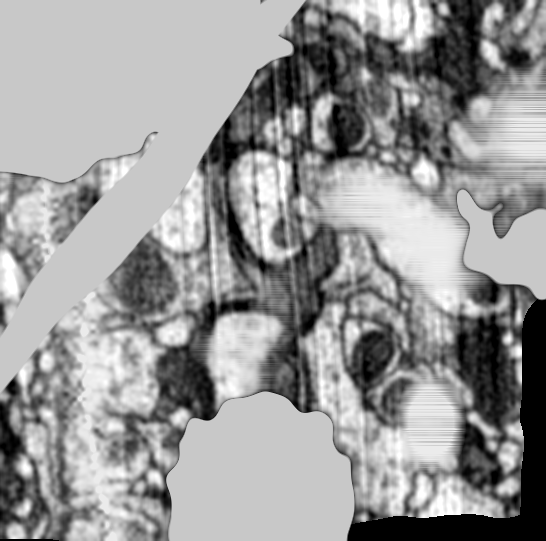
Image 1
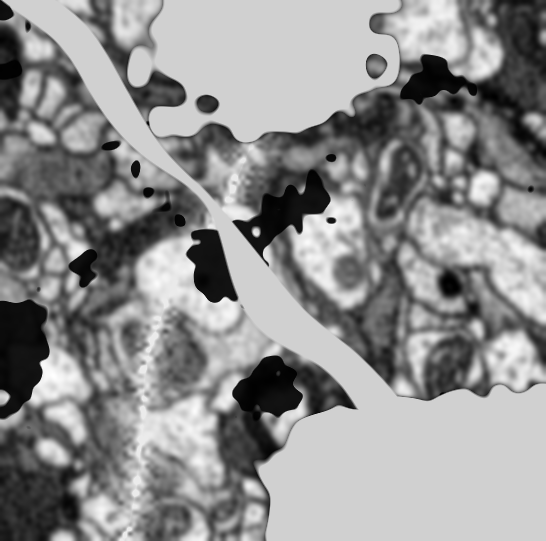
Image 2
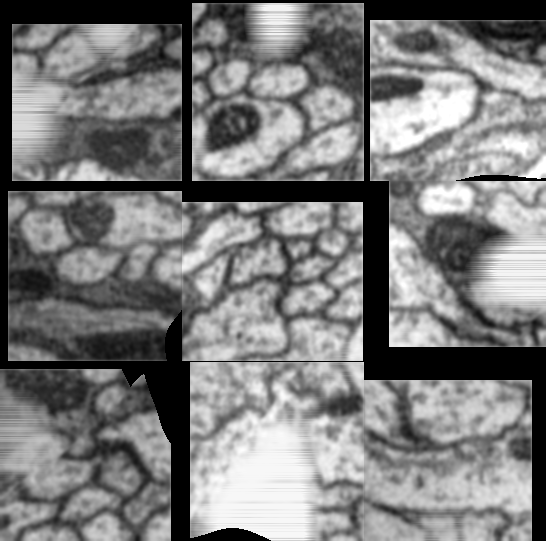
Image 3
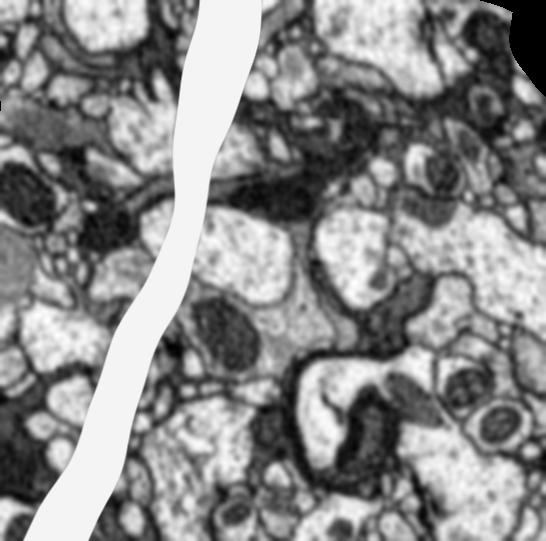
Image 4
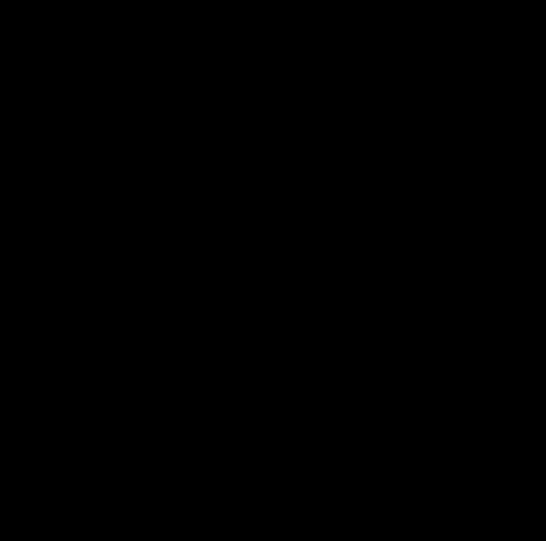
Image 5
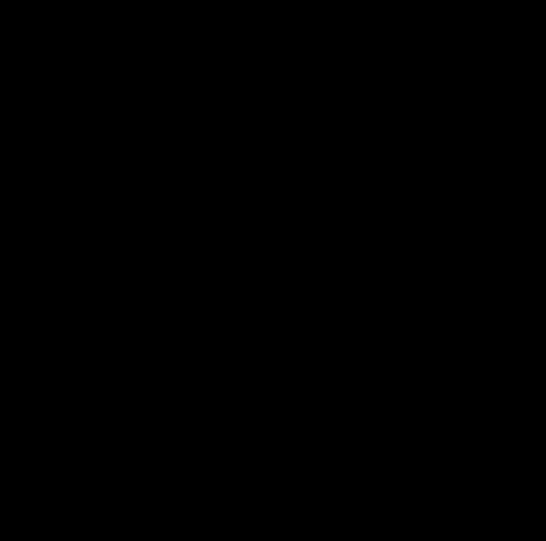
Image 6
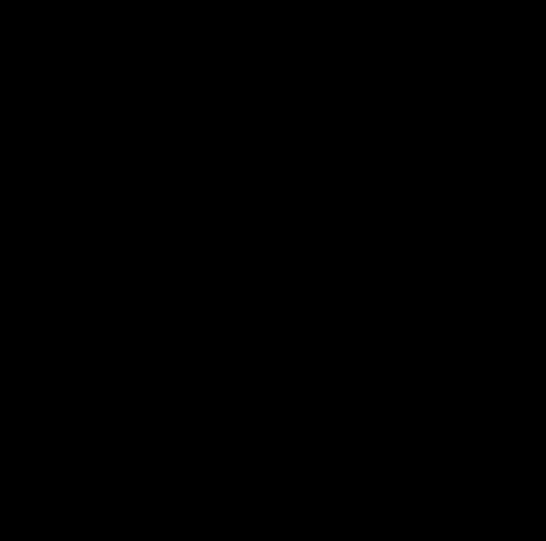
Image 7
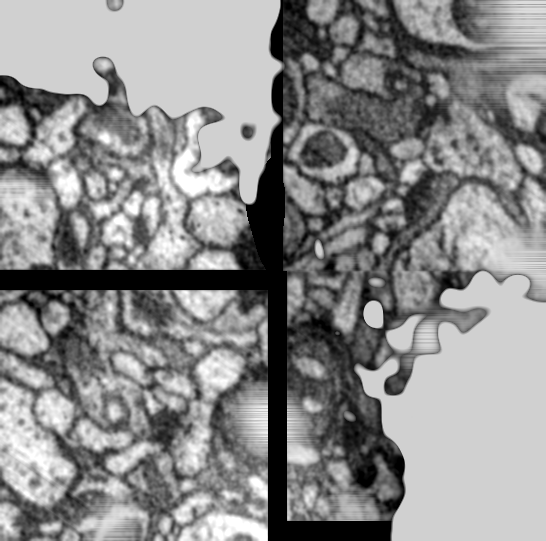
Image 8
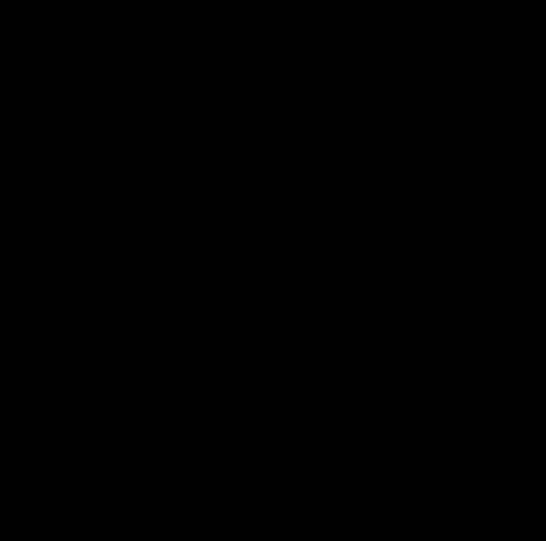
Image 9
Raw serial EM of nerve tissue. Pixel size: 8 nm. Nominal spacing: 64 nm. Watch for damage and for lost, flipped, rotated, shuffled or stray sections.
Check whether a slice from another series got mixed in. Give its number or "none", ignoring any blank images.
3

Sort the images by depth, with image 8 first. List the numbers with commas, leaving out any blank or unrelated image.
8, 2, 1, 4

